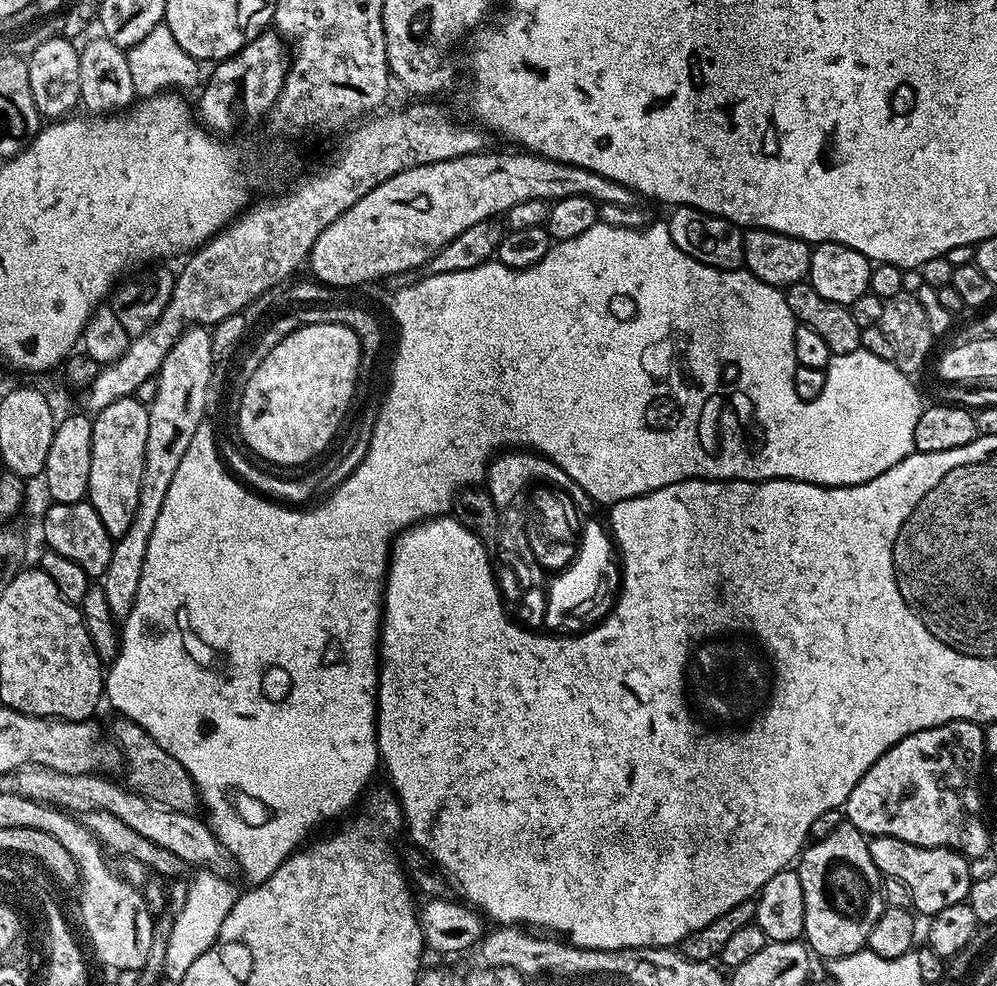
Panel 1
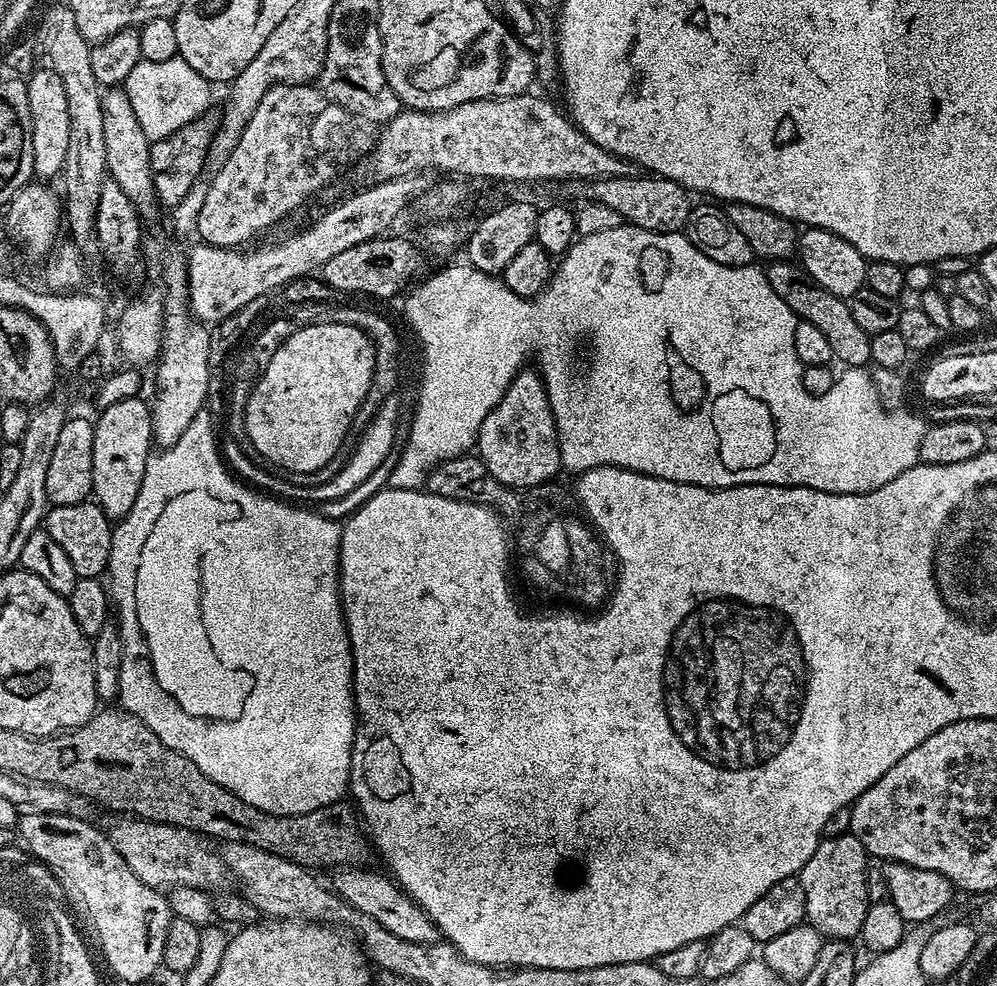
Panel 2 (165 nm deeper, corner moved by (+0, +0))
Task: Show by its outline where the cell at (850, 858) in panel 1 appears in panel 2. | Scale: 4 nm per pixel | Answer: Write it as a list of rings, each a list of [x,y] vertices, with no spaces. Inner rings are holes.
[[[854,835],[821,839],[810,854],[806,866],[798,873],[802,890],[806,890],[806,920],[824,938],[851,941],[859,937],[862,921],[870,903],[866,894],[866,878],[870,867],[867,850]]]

